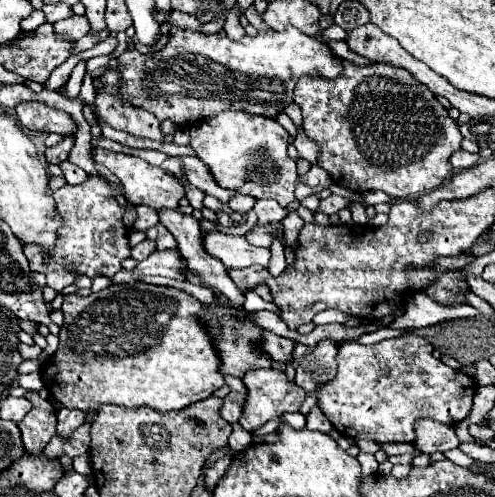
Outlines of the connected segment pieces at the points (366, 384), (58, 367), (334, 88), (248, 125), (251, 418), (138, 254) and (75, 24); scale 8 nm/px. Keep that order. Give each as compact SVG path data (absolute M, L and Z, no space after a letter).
M404 334L398 338L388 338L370 346L358 342L342 342L338 348L338 372L334 380L318 390L318 406L334 424L342 436L366 438L378 444L384 442L414 442L416 430L414 422L420 418L432 418L442 424L458 424L472 412L472 398L476 380L462 370L446 366L442 360L432 356L432 344L418 334Z
M138 282L114 284L90 296L64 296L64 324L58 334L60 344L42 374L50 394L62 402L62 406L84 412L98 410L100 404L118 404L126 408L150 406L154 410L168 412L212 396L220 386L224 386L224 376L220 372L222 360L206 332L206 324L198 316L204 308L202 302L194 300L184 304L182 294L182 290Z
M346 62L346 72L338 80L314 80L302 76L294 88L294 102L302 108L304 132L320 148L318 166L324 168L332 182L352 192L382 190L396 200L406 200L420 192L438 188L450 174L450 154L460 148L462 134L458 124L448 116L448 110L436 96L418 84L410 72L388 64L356 66Z
M220 112L208 120L192 124L190 136L190 146L196 150L196 156L210 168L222 188L258 200L272 198L280 202L280 206L288 206L294 200L298 170L296 162L286 152L290 134L276 120L248 112Z
M276 368L248 372L242 380L244 380L246 388L248 388L248 398L246 398L246 404L244 404L244 412L242 412L240 424L248 432L258 430L268 420L272 420L272 418L276 418L276 416L280 416L284 412L298 412L298 408L302 406L302 400L306 398L304 390L296 382L288 380L286 372L276 370Z
M144 240L144 242L140 242L138 246L132 248L132 258L142 262L142 260L146 260L154 252L154 248L156 248L156 244L152 240Z
M74 16L74 18L66 18L66 20L58 20L54 24L54 30L64 40L74 40L76 42L90 32L90 22L88 22L86 16Z

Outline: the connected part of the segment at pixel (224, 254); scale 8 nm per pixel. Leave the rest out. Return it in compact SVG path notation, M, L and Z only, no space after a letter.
M214 232L204 236L204 248L208 254L220 258L228 268L248 268L254 264L268 268L270 264L270 248L252 246L246 236Z

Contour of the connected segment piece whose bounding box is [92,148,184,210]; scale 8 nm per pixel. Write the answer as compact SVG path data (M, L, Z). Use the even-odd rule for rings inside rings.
M94 148L92 158L94 158L96 164L106 166L120 180L124 194L126 194L126 200L130 204L150 206L154 210L156 208L178 208L178 202L184 198L184 188L172 172L166 172L158 166L152 166L138 156L124 154L124 152L112 152L112 150L104 150L104 148Z

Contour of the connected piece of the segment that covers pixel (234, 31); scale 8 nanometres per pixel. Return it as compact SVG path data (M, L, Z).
M236 4L236 6L230 10L230 14L226 16L224 30L226 30L226 34L228 34L230 40L242 40L242 36L246 36L244 28L238 24L238 12L240 12L240 8L238 8L238 4Z

